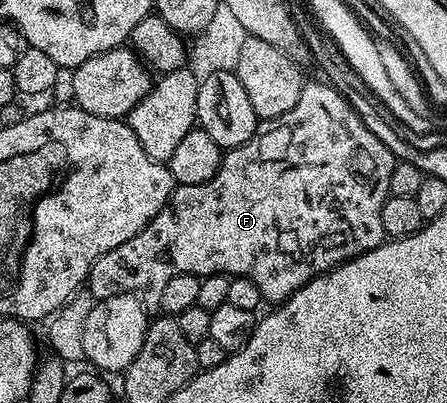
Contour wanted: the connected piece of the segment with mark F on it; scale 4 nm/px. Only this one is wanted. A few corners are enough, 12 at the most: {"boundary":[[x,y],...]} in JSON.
{"boundary":[[327,82],[90,266],[269,305],[384,243],[397,159]]}

